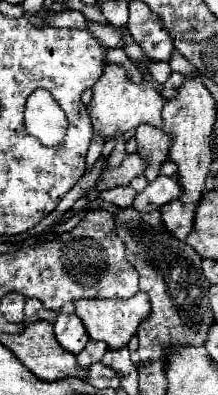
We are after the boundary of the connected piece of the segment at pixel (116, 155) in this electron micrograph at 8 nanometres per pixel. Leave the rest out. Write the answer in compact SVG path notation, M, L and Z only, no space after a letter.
M124 133L114 137L116 147L108 159L108 171L104 173L104 177L100 179L96 189L110 189L110 187L118 187L122 183L130 183L134 177L144 175L147 162L140 157L138 153L126 153L124 149Z

